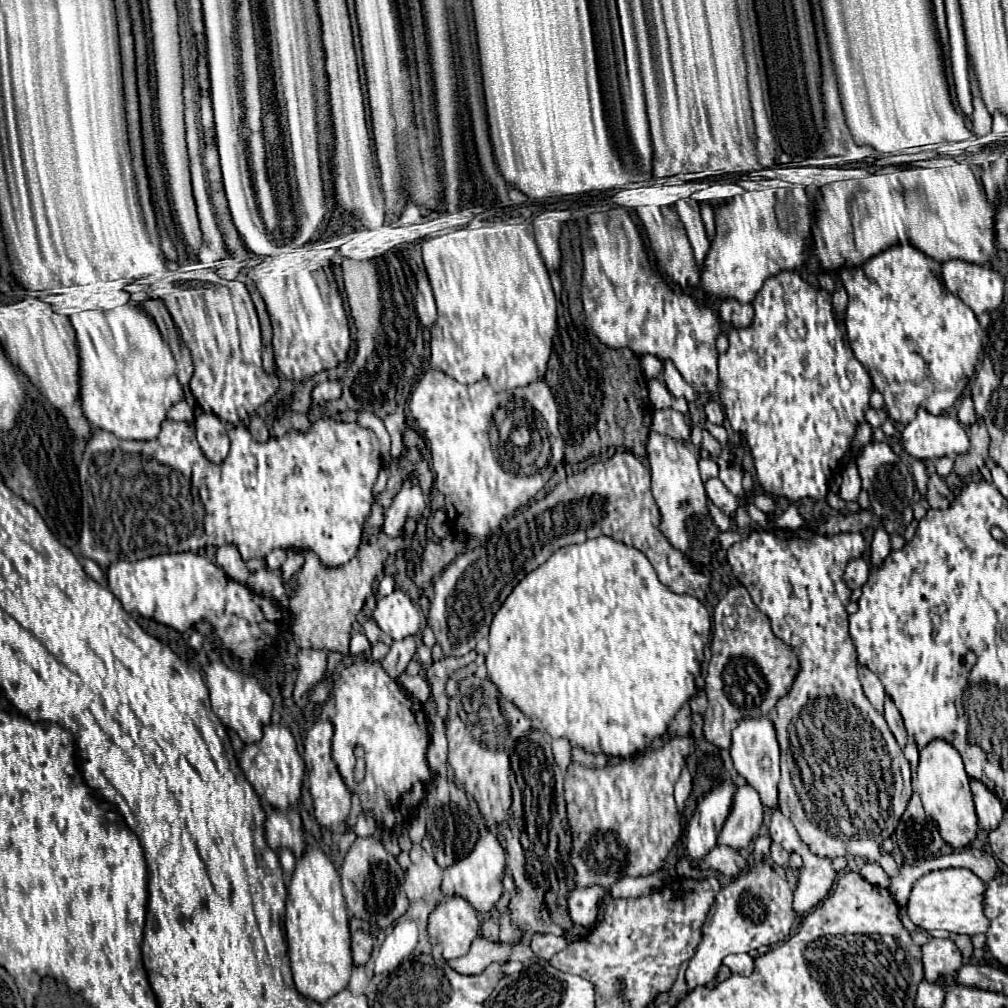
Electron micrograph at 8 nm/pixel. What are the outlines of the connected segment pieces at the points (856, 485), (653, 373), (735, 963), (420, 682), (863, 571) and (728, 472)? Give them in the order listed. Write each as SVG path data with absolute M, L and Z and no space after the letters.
M849 462L843 470L843 486L839 490L839 496L843 500L857 500L857 494L861 492L861 478L857 474L857 464Z
M643 356L641 366L643 366L643 372L645 372L647 378L657 378L659 372L663 370L663 364L661 362L655 362L653 356Z
M731 954L723 958L723 964L739 976L749 976L753 972L753 958L749 954Z
M403 672L401 678L397 678L397 684L399 684L411 698L417 698L417 700L421 700L421 702L425 702L425 700L429 698L429 694L431 694L425 678L419 676L419 674L417 674L417 676L411 676L411 674Z
M851 560L847 564L847 570L845 570L845 582L851 590L855 588L863 588L863 584L867 582L869 578L869 566L865 560Z
M723 468L721 472L719 472L719 478L721 478L721 482L733 492L733 494L737 494L737 496L743 496L743 488L741 488L741 472L737 472L735 468Z

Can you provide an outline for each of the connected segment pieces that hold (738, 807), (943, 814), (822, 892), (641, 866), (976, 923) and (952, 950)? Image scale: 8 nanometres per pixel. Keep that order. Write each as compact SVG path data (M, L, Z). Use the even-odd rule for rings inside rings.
M745 784L733 796L731 812L725 820L725 826L721 828L717 844L725 844L735 850L747 848L749 842L757 836L761 824L763 824L763 802L757 790Z
M933 740L919 750L917 784L917 792L921 794L925 814L929 814L937 822L941 838L955 850L969 846L977 836L977 815L963 760L957 754L957 750L949 746L949 742Z
M809 854L803 858L797 888L793 892L793 912L803 916L807 910L815 908L831 890L835 880L835 870L829 858Z
M687 734L665 740L659 750L645 752L641 758L621 760L617 756L611 756L607 766L603 768L587 768L577 762L569 766L565 778L565 804L567 804L571 838L573 838L571 864L575 868L577 886L589 886L599 882L607 888L619 878L619 874L621 878L647 876L657 872L665 864L669 850L673 848L673 844L681 834L681 822L673 800L673 786L687 762L687 756L693 750L695 750L695 738Z
M947 868L921 876L911 890L907 912L911 922L925 930L947 930L953 934L975 936L989 930L989 918L983 914L983 902L985 882L977 878L977 874L965 868Z
M931 938L923 946L925 980L937 982L937 976L953 976L963 966L963 956L951 938Z

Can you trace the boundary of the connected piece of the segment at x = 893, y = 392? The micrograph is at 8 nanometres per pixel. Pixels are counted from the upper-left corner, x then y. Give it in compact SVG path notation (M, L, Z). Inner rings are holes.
M897 244L857 268L843 268L841 282L849 296L845 311L849 344L857 360L867 368L873 386L883 394L889 418L907 424L915 418L919 406L927 408L931 414L941 414L951 408L975 372L982 350L979 337L982 328L973 310L963 304L961 298L945 290L937 276L937 262L911 244Z

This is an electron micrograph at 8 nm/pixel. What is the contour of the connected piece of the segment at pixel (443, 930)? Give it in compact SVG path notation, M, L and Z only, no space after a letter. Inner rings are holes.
M461 896L441 900L429 914L427 930L429 936L441 938L445 960L465 956L481 932L477 912Z

